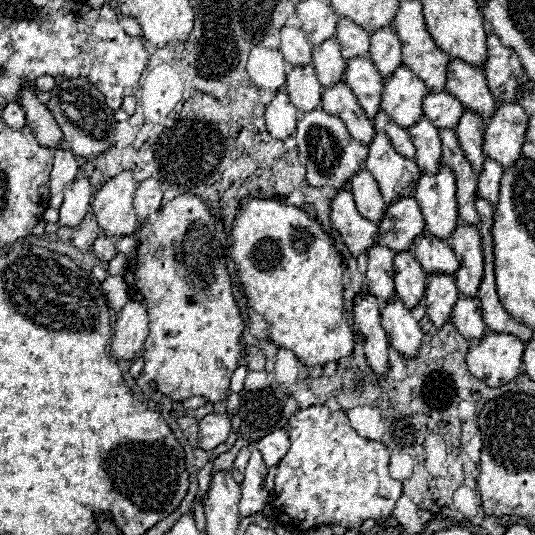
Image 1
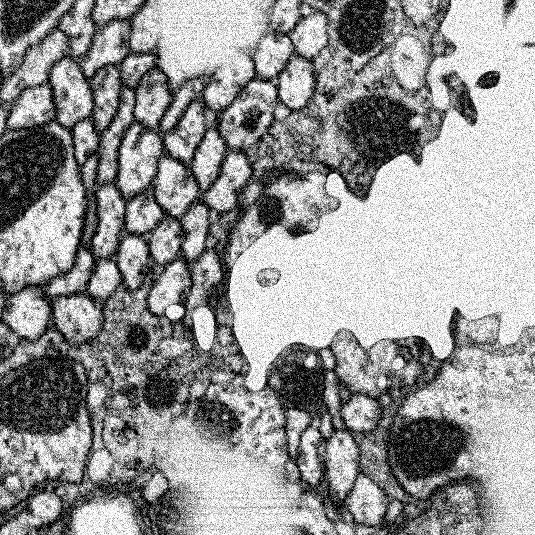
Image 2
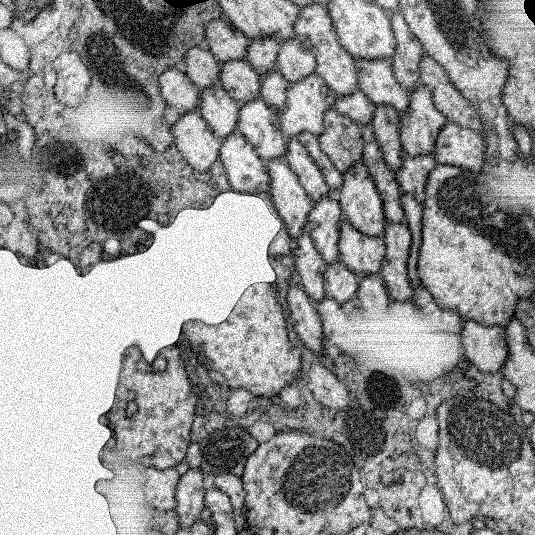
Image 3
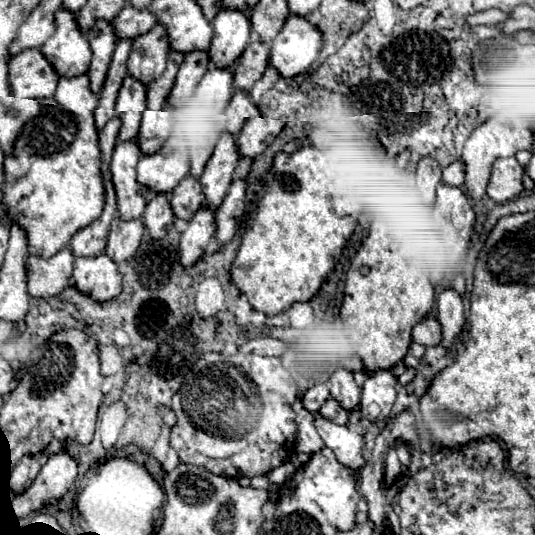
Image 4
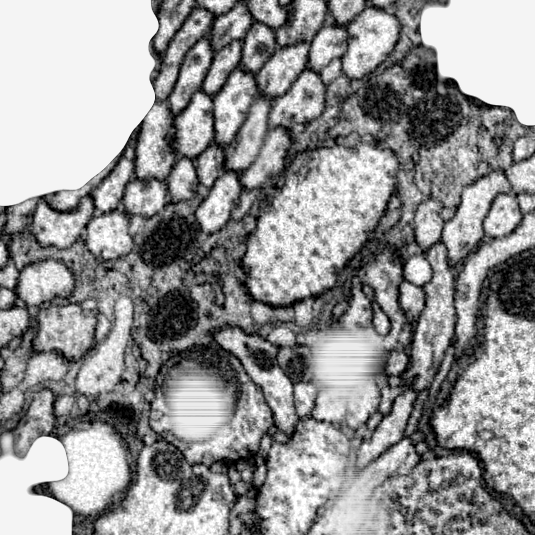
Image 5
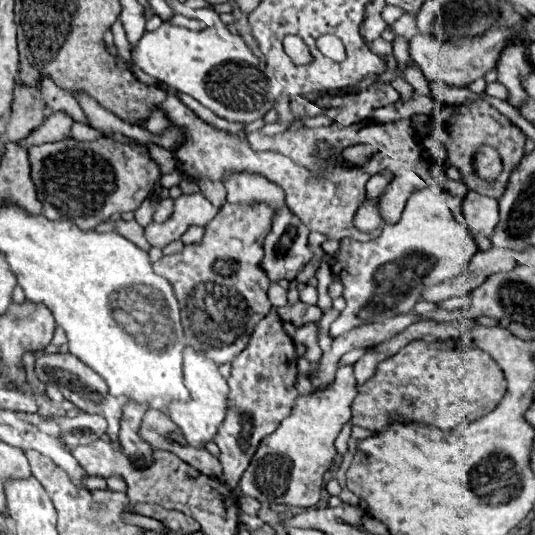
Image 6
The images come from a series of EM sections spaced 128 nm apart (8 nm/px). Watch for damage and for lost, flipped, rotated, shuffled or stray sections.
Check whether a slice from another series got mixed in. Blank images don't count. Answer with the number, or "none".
6

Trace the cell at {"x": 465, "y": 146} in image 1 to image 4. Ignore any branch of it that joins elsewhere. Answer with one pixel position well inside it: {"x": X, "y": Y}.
{"x": 102, "y": 39}

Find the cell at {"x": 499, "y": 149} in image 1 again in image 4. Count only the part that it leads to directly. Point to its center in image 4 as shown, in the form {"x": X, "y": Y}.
{"x": 68, "y": 51}

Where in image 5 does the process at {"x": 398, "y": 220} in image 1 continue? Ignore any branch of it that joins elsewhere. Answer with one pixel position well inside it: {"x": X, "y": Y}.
{"x": 232, "y": 106}

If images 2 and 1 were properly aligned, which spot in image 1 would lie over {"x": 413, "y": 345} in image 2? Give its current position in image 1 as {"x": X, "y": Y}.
{"x": 149, "y": 364}

